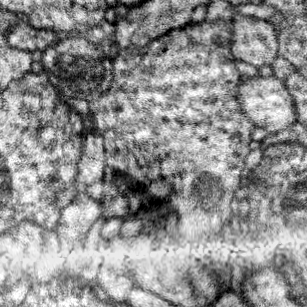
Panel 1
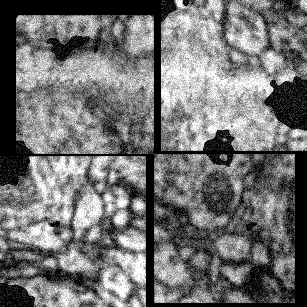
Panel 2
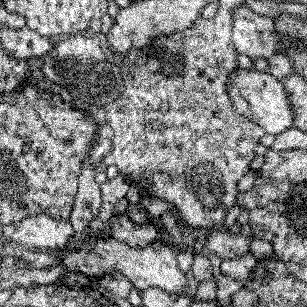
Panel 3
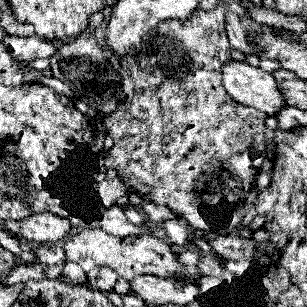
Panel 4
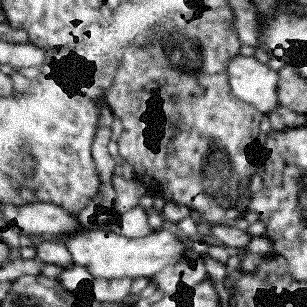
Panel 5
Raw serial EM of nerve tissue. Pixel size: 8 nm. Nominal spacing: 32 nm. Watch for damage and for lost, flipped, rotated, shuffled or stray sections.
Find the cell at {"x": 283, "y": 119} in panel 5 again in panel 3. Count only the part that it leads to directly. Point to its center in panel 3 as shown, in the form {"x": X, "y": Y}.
{"x": 289, "y": 140}

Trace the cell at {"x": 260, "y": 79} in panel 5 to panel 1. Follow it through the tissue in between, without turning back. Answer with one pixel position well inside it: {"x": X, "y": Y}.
{"x": 267, "y": 102}

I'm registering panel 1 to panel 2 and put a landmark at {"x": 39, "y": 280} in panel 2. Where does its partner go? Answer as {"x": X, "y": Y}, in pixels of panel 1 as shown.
{"x": 54, "y": 288}

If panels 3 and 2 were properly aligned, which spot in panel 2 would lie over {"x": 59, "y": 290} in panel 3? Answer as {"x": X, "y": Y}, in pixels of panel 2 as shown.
{"x": 49, "y": 284}

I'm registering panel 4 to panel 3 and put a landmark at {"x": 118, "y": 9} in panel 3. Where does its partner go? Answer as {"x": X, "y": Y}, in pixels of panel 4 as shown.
{"x": 118, "y": 1}

